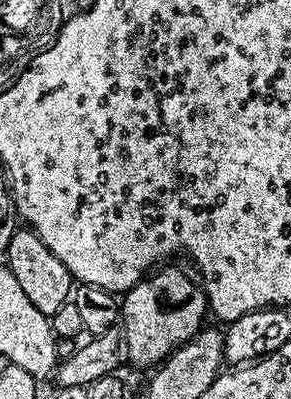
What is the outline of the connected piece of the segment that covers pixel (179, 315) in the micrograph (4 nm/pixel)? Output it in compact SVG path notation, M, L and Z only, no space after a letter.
M168 266L155 268L153 272L143 277L136 287L129 289L120 301L120 332L124 357L127 362L131 361L138 369L148 368L149 370L151 367L161 365L174 350L187 345L204 328L202 316L207 316L208 313L205 288L195 278L194 282L184 270L166 267Z

